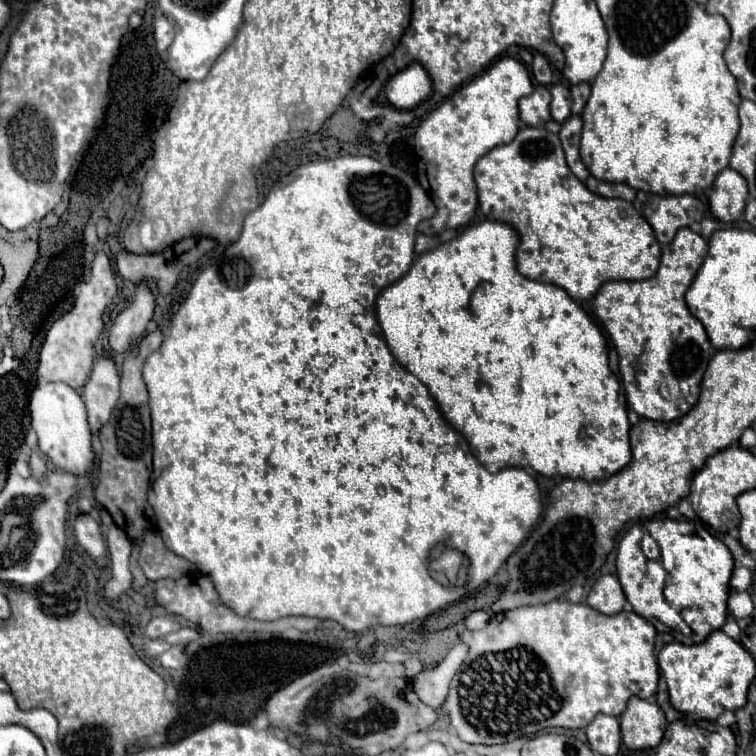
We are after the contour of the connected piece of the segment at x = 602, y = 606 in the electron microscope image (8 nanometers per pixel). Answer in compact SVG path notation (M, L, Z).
M614 575L600 577L588 595L588 605L604 615L620 613L624 603L626 603L626 595Z

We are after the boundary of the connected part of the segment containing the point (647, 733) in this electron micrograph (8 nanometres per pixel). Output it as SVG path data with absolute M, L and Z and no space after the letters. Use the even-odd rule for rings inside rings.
M632 697L619 721L622 741L628 749L654 749L664 737L664 711L656 703L650 703L646 699Z

